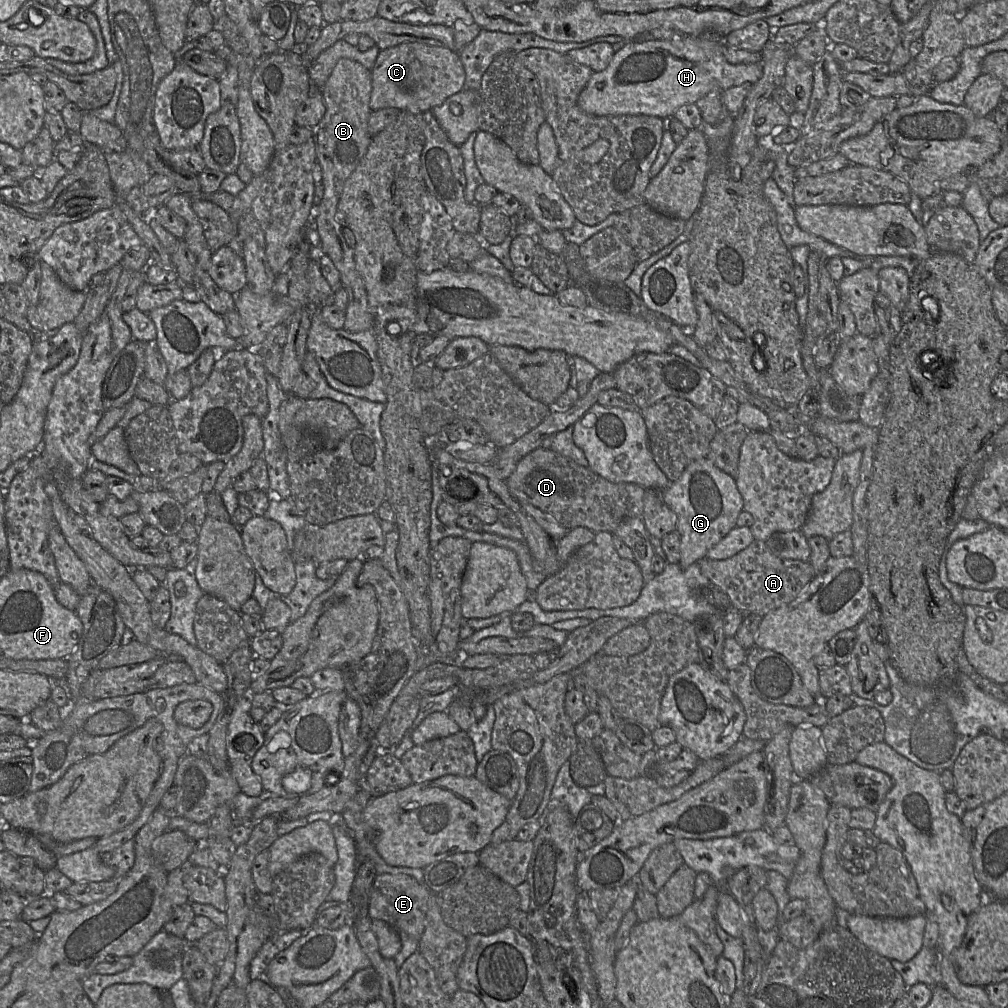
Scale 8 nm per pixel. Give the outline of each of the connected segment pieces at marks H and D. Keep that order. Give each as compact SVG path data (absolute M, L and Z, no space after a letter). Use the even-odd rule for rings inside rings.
M675 33L671 41L627 42L615 51L605 70L591 75L578 97L578 106L586 113L596 116L649 115L670 119L679 107L695 104L717 87L724 91L745 82L754 84L762 77L762 63L729 63L723 55L720 41L724 41L724 37L685 36Z
M542 447L519 460L506 483L510 495L518 502L527 502L535 506L569 530L585 527L595 533L613 533L623 520L641 517L643 514L646 490L642 486L610 482L589 468Z

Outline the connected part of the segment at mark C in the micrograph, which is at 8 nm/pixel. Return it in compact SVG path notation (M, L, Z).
M406 42L381 49L370 71L372 111L398 108L413 114L431 111L434 107L465 88L465 70L458 52L445 47Z

